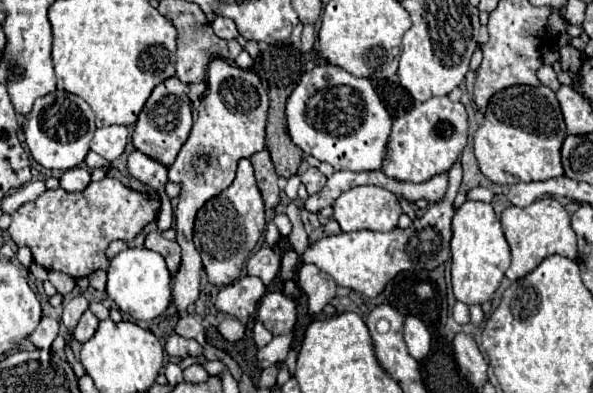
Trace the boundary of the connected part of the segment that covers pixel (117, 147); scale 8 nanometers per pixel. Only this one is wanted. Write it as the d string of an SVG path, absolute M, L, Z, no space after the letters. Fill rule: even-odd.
M111 125L111 127L101 127L97 129L93 141L91 141L91 151L99 153L107 161L115 161L127 145L129 131L123 125Z

